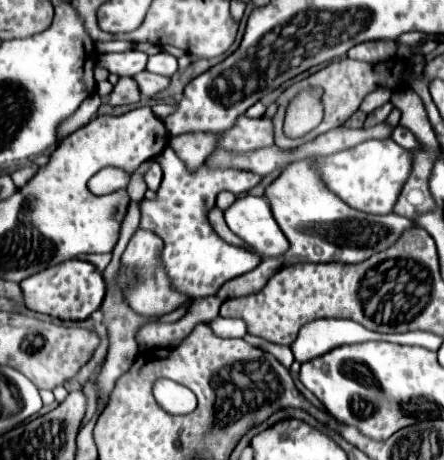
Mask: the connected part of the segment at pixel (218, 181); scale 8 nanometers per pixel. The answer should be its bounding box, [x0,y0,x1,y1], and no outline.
[139,147,261,299]

